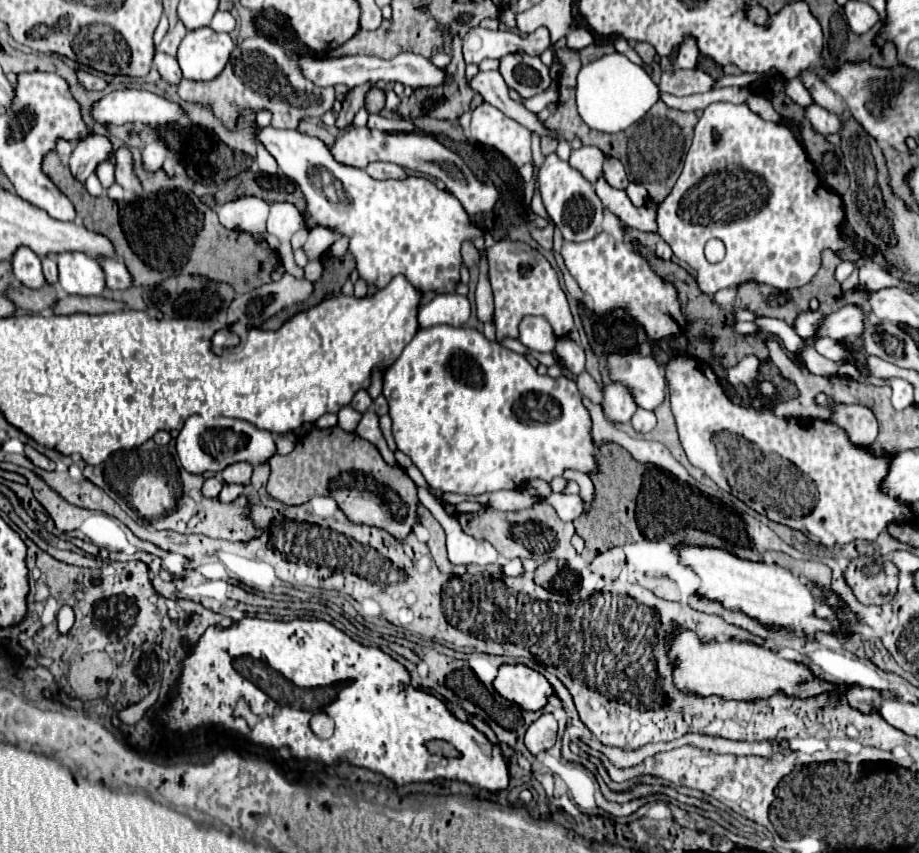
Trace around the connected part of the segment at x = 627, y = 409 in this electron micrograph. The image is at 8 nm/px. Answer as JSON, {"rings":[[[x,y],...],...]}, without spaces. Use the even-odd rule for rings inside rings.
{"rings":[[[605,384],[603,410],[609,422],[629,422],[629,418],[637,410],[633,392],[629,392],[629,388],[625,388],[623,384]]]}

